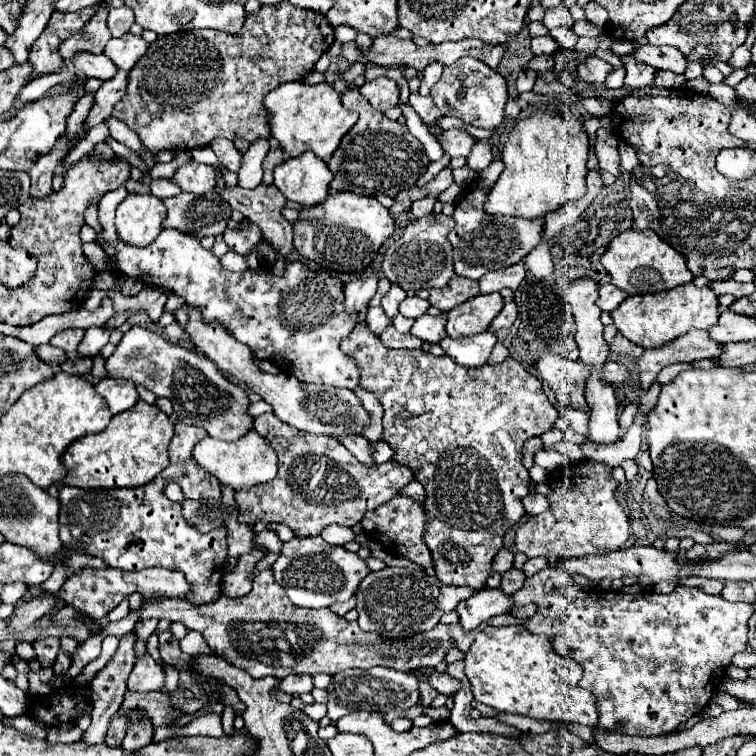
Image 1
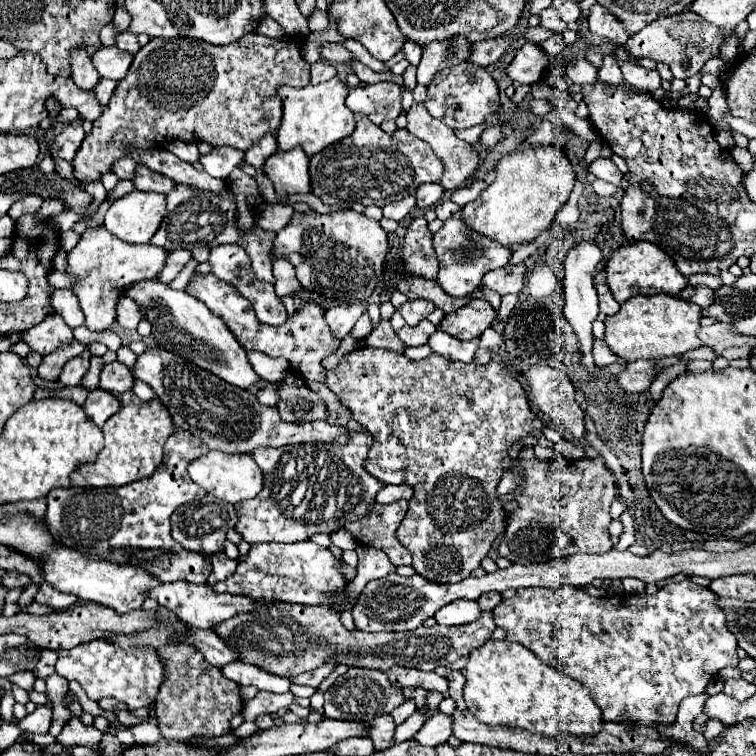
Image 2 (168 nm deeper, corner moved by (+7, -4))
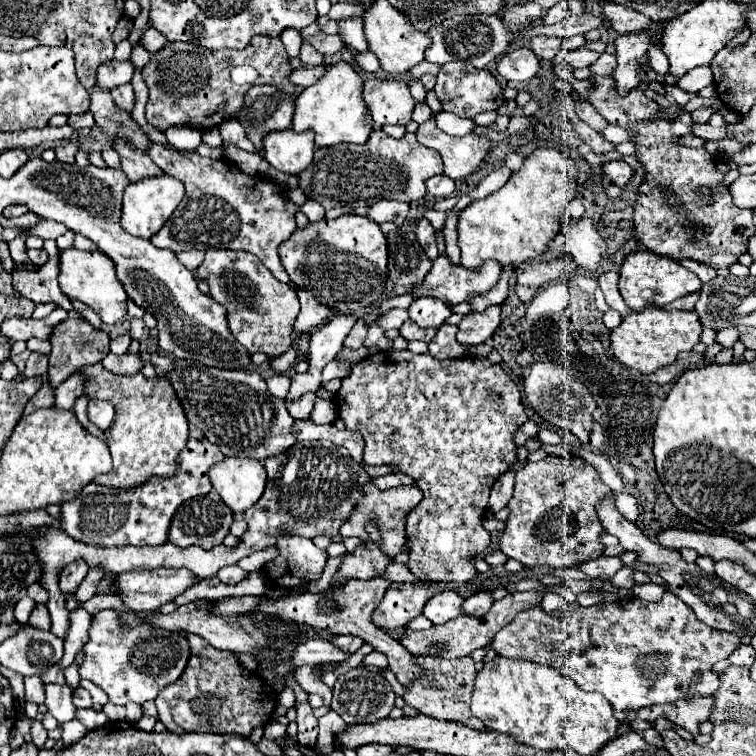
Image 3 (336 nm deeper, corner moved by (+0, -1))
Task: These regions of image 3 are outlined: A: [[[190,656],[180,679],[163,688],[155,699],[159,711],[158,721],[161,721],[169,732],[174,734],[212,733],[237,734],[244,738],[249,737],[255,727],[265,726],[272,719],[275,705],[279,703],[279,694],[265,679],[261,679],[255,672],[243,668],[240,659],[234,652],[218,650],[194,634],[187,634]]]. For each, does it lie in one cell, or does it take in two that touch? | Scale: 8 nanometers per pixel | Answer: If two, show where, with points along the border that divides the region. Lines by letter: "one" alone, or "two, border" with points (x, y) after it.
A: one

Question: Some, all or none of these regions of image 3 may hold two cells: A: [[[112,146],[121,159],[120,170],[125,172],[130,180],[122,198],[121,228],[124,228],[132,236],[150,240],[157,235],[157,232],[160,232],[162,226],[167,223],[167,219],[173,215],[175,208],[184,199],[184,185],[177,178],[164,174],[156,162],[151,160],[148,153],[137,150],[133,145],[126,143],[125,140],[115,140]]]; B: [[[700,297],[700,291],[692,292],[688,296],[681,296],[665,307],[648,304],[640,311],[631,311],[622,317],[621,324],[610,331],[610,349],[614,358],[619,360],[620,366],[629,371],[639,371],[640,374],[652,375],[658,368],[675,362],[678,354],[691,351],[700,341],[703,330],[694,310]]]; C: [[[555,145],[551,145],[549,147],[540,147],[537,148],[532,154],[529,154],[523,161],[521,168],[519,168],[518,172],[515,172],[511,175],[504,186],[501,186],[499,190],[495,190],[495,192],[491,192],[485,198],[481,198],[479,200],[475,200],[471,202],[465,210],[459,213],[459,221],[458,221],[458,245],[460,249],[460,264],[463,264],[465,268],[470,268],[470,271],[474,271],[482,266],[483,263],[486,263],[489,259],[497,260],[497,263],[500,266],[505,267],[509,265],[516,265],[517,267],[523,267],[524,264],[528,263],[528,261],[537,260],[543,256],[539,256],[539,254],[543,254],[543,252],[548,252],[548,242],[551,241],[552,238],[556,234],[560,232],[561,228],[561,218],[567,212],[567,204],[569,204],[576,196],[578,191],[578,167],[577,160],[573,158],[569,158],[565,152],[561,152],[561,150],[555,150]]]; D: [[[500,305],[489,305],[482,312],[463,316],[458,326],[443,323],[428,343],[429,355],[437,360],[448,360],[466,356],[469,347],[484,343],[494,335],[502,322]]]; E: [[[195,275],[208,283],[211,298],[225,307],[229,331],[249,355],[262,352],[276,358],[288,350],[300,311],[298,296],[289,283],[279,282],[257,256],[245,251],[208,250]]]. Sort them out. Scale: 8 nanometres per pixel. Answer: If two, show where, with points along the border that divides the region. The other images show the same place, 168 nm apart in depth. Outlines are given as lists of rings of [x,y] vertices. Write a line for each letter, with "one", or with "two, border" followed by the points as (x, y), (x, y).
A: two, border (164, 175), (145, 177), (130, 183)
B: two, border (663, 309), (678, 309), (693, 309)
C: one
D: two, border (458, 326), (455, 336), (468, 347)
E: one

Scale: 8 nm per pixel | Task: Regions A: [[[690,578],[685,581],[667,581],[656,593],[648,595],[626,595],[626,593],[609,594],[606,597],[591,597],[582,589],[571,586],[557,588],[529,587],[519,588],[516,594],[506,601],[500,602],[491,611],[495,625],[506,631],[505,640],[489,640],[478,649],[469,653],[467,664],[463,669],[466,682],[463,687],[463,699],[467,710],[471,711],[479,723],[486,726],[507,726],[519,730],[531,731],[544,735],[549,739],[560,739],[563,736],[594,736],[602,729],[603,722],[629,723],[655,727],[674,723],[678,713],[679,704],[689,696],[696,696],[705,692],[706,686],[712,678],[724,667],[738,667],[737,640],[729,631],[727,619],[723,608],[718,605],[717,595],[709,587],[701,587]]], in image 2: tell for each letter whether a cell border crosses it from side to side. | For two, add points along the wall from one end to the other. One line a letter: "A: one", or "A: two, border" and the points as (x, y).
A: two, border (504, 640), (522, 644), (543, 662), (584, 686), (601, 711), (603, 721)

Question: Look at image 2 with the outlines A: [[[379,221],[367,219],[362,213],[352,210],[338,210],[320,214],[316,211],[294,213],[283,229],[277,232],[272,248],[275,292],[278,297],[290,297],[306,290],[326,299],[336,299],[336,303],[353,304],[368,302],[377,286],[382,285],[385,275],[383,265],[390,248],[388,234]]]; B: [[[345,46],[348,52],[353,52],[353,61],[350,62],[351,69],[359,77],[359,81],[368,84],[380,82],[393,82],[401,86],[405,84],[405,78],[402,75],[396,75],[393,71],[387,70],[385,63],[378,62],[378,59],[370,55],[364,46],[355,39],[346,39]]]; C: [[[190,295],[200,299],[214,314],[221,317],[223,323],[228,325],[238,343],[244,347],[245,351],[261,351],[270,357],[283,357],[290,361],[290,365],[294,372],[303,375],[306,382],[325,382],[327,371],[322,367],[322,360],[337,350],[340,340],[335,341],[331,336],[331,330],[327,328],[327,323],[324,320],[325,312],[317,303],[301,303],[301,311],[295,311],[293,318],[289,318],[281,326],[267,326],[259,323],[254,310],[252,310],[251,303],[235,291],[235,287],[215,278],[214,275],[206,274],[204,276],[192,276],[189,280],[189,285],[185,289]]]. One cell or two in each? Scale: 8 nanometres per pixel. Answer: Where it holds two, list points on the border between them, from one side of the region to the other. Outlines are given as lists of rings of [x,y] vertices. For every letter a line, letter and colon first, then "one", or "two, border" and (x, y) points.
A: two, border (273, 256), (277, 255), (285, 259), (293, 267), (295, 277), (303, 289)
B: two, border (354, 59), (376, 71), (387, 71)
C: one

